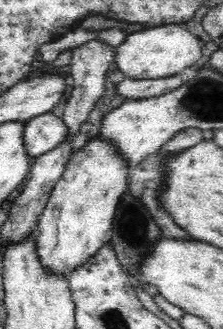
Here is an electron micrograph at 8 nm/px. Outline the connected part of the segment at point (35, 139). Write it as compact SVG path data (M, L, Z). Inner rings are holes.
M52 112L27 119L23 130L27 154L38 157L66 141L68 126Z

